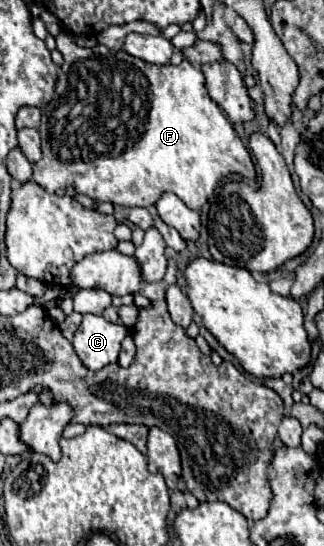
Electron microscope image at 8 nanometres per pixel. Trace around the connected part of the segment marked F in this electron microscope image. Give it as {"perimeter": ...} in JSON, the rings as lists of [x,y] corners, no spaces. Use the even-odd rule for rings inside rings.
{"perimeter":[[[61,32],[55,40],[57,40],[57,50],[63,54],[63,64],[59,66],[59,78],[57,78],[55,94],[53,94],[51,102],[43,108],[43,116],[41,116],[39,134],[41,134],[43,158],[37,164],[33,164],[33,180],[37,184],[41,184],[45,190],[55,192],[59,188],[73,186],[75,192],[87,194],[87,196],[91,196],[93,200],[99,200],[99,202],[111,202],[115,206],[141,206],[141,208],[153,206],[163,192],[173,192],[191,210],[199,210],[207,202],[207,198],[215,192],[217,182],[221,178],[225,178],[227,174],[237,174],[237,176],[249,178],[249,180],[255,178],[255,166],[251,162],[249,150],[245,148],[245,144],[237,136],[233,124],[227,120],[223,110],[209,98],[207,88],[205,88],[205,78],[203,78],[201,70],[197,66],[193,66],[189,60],[183,60],[179,66],[173,66],[173,64],[155,66],[155,64],[143,62],[139,58],[133,58],[125,50],[109,50],[107,46],[101,46],[101,44],[97,44],[93,48],[77,46],[75,38],[69,32]]]}

